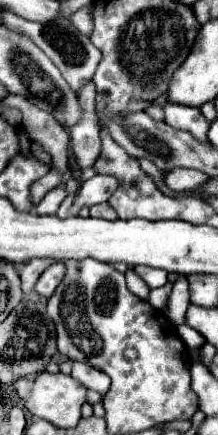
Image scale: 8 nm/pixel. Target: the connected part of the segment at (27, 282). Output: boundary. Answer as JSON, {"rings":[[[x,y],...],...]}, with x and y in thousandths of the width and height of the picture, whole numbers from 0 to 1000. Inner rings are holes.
{"rings":[[[133,598],[106,616],[96,616],[96,662],[106,662],[106,676],[133,676],[170,648],[170,639],[188,634],[188,625],[243,607],[243,598]]]}

